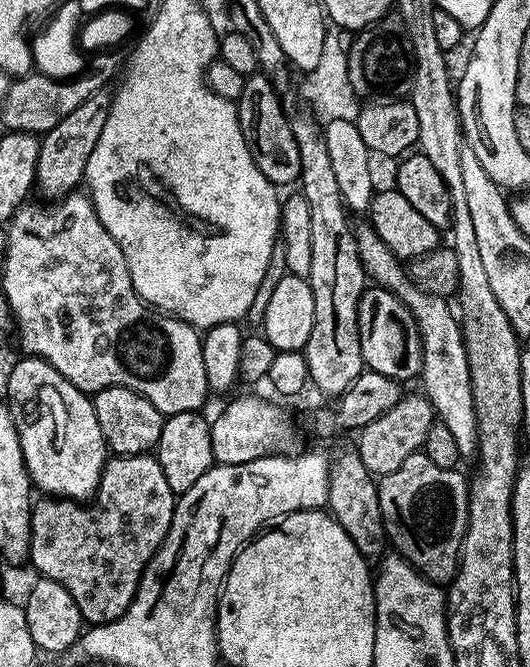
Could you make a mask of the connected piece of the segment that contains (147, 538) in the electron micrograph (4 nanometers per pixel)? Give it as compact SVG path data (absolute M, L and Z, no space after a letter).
M152 454L137 456L113 455L104 465L100 485L96 488L96 494L92 497L90 502L84 503L59 498L40 499L37 499L35 503L33 503L32 517L30 518L30 550L28 551L30 564L33 564L33 566L40 571L37 573L39 573L41 577L58 582L67 590L70 594L70 598L74 598L74 602L78 602L80 615L89 625L105 624L111 620L117 620L130 606L130 602L138 590L138 582L142 578L144 568L152 561L152 555L162 546L162 542L170 530L170 522L174 518L174 510L176 509L178 496L177 493L170 490L170 486L166 483L166 474L162 474L162 466L156 460L155 455Z

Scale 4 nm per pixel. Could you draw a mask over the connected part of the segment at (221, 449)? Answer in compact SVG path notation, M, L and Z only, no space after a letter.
M240 396L237 400L232 400L220 413L216 420L211 421L212 433L210 442L212 443L212 458L218 464L241 464L242 462L254 462L263 456L273 454L284 454L289 451L292 440L288 437L288 427L292 420L276 404L271 404L268 400L263 400L260 396Z

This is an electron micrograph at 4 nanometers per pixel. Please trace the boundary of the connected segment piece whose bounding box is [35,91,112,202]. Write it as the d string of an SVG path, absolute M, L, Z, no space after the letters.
M107 91L94 94L78 106L78 110L66 114L54 130L43 133L38 150L38 170L35 187L45 201L55 202L61 196L77 191L84 180L86 162L90 162L90 154L94 154L94 146L98 146L98 138L102 138L102 126L106 126L108 111L112 105L112 96Z

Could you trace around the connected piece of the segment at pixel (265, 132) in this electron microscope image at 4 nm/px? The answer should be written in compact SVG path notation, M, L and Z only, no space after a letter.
M253 74L244 82L240 100L256 100L256 109L245 114L238 120L238 126L242 130L245 142L251 147L252 160L258 170L271 184L283 186L283 184L295 185L300 178L300 151L298 142L294 142L294 134L290 134L288 120L280 105L280 97L275 95L267 76Z

